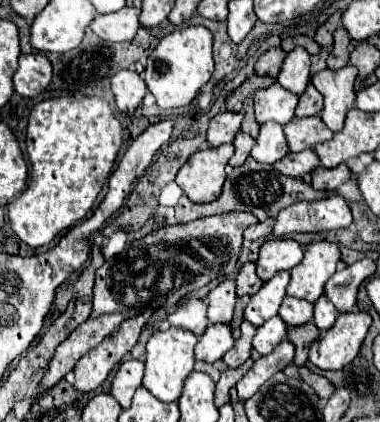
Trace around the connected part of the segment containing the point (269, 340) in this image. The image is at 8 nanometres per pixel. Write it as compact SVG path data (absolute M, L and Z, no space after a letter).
M279 316L269 318L263 326L257 328L257 334L253 338L253 348L259 354L269 354L277 344L281 344L281 340L285 338L285 332L287 332L287 324Z

